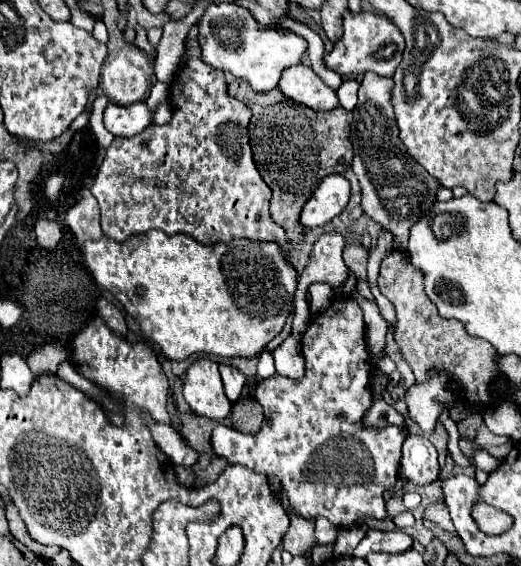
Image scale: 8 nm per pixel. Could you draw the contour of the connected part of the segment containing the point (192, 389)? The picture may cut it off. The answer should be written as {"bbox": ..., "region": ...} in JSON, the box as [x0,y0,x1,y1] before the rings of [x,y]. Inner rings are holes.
{"bbox":[183,360,231,420],"region":[[[197,360],[187,368],[183,398],[195,414],[211,420],[223,420],[231,412],[231,402],[225,398],[217,362],[213,360]]]}

